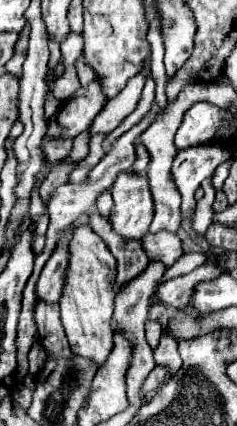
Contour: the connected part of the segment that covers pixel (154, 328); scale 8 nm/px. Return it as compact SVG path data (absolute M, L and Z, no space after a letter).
M148 320L145 324L145 334L149 345L154 351L159 344L159 339L161 336L161 327L159 323Z

